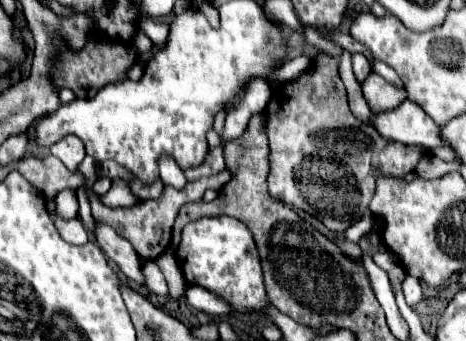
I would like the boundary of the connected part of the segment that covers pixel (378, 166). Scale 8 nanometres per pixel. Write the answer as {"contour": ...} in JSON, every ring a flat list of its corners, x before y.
{"contour":[[322,52,316,54,314,64,304,74,292,82,286,82,272,94,272,100,266,106,266,134,270,146,270,194,292,208,312,214,332,232,344,232,364,218,374,196,376,178,380,174,404,178,408,172,416,170,418,162,428,154,424,146,408,146,388,140,386,136,378,134,370,120,358,120,348,106,348,94,338,72,338,60]]}

